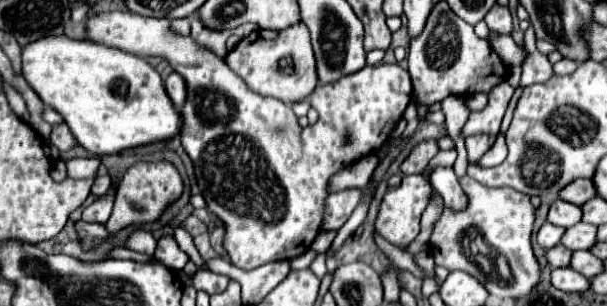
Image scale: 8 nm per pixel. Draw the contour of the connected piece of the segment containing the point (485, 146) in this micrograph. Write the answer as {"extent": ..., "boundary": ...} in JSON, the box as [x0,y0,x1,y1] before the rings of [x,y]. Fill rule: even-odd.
{"extent":[465,135,494,157],"boundary":[[[470,135],[465,138],[468,156],[481,157],[492,147],[494,135]]]}

